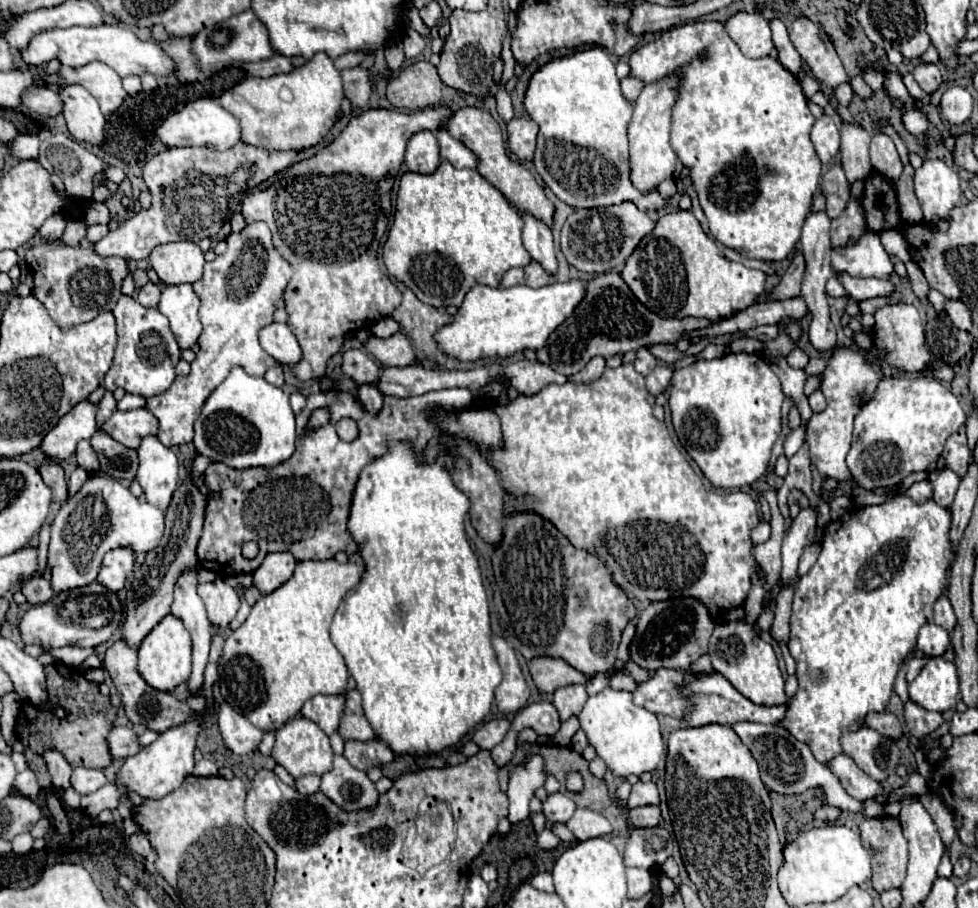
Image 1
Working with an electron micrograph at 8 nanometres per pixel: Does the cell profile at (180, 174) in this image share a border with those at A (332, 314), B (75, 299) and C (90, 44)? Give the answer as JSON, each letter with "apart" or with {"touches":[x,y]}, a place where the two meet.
{"A":{"touches":[246,192]},"B":{"touches":[109,255]},"C":"apart"}

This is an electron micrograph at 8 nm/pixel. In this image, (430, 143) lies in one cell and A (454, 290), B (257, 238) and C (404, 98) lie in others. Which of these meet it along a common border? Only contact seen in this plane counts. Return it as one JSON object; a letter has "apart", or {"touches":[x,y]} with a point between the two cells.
{"A":{"touches":[427,173]},"B":"apart","C":"apart"}

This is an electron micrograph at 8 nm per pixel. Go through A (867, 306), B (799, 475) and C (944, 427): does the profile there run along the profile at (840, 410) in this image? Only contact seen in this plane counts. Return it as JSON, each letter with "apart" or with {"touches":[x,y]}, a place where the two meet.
{"A":{"touches":[880,307]},"B":{"touches":[808,449]},"C":{"touches":[854,429]}}

